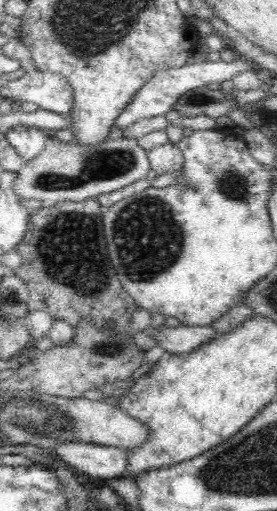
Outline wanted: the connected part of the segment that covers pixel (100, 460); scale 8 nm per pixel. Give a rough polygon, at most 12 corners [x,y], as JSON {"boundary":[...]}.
{"boundary":[[59,443],[57,458],[106,481],[127,475],[128,451]]}

